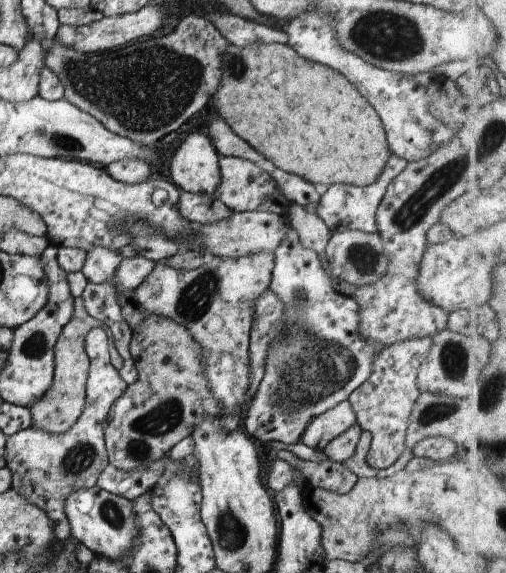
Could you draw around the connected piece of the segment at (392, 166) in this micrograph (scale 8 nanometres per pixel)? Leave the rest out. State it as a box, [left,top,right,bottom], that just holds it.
[315,154,406,231]

